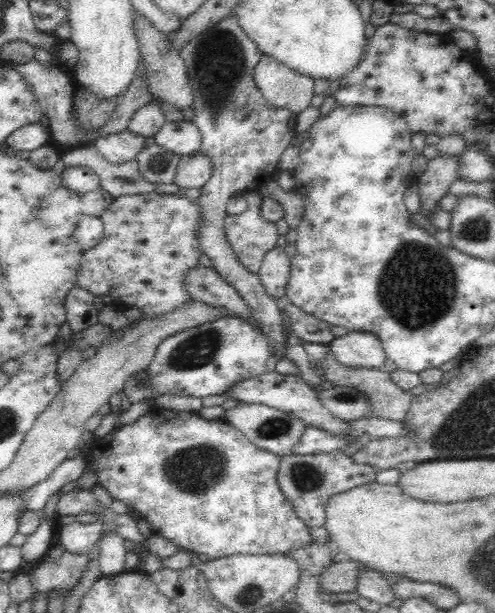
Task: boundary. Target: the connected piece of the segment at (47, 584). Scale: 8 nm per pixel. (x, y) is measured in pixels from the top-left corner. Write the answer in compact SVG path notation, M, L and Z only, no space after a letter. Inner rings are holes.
M61 545L49 547L44 555L36 562L35 568L28 567L22 572L32 572L32 589L34 592L46 593L54 587L59 587L62 593L69 592L83 576L88 553L78 555L68 553Z

